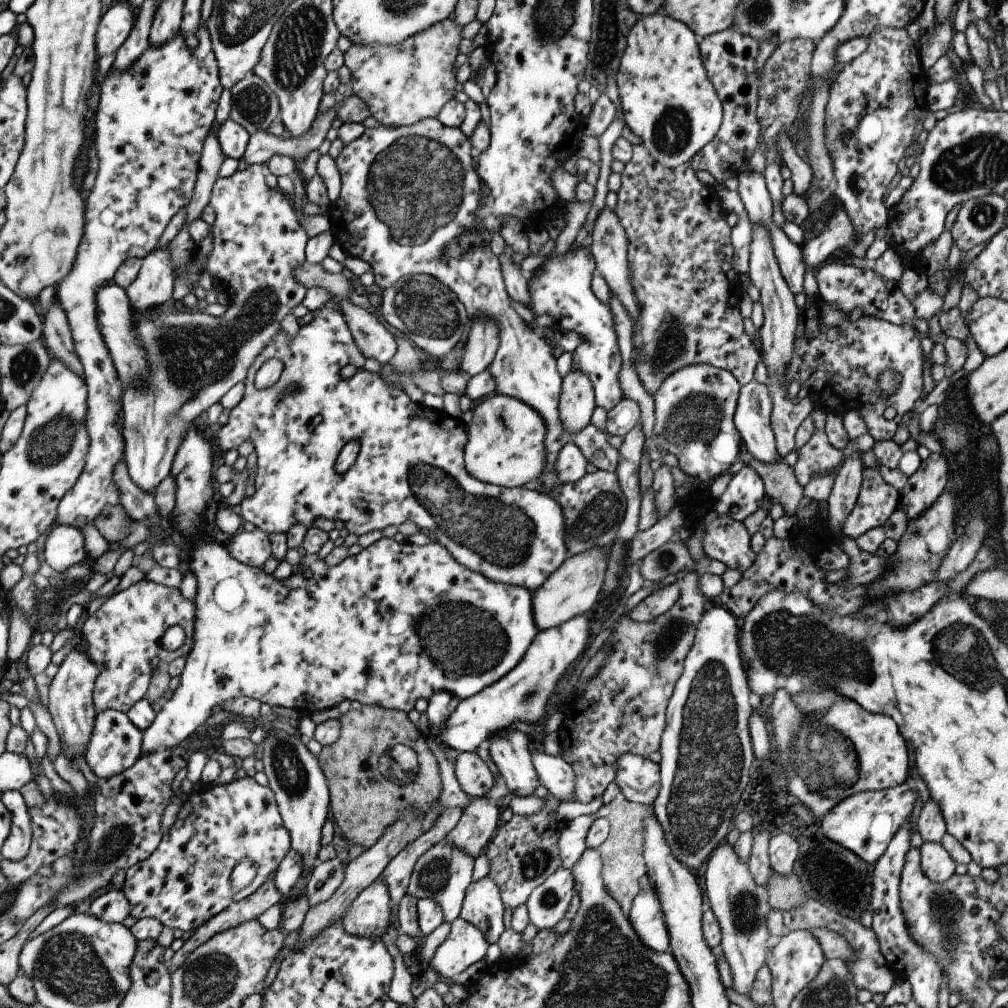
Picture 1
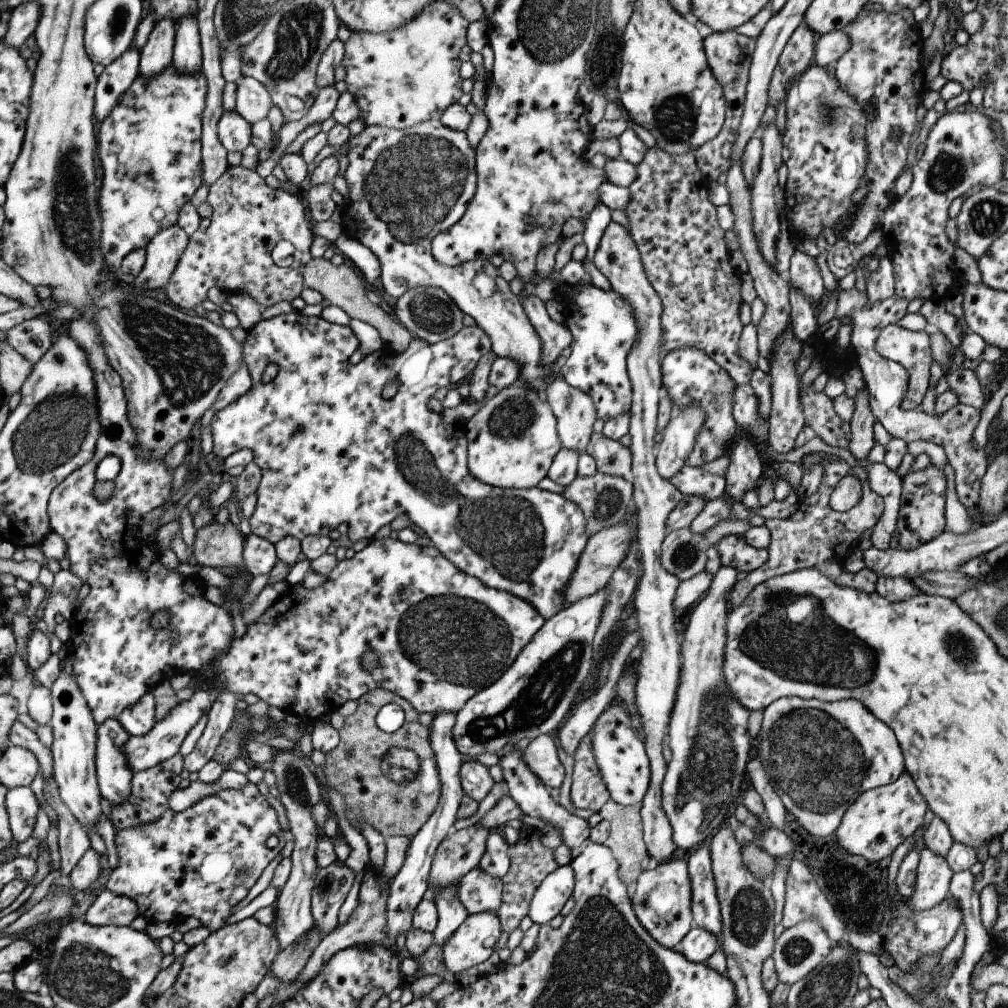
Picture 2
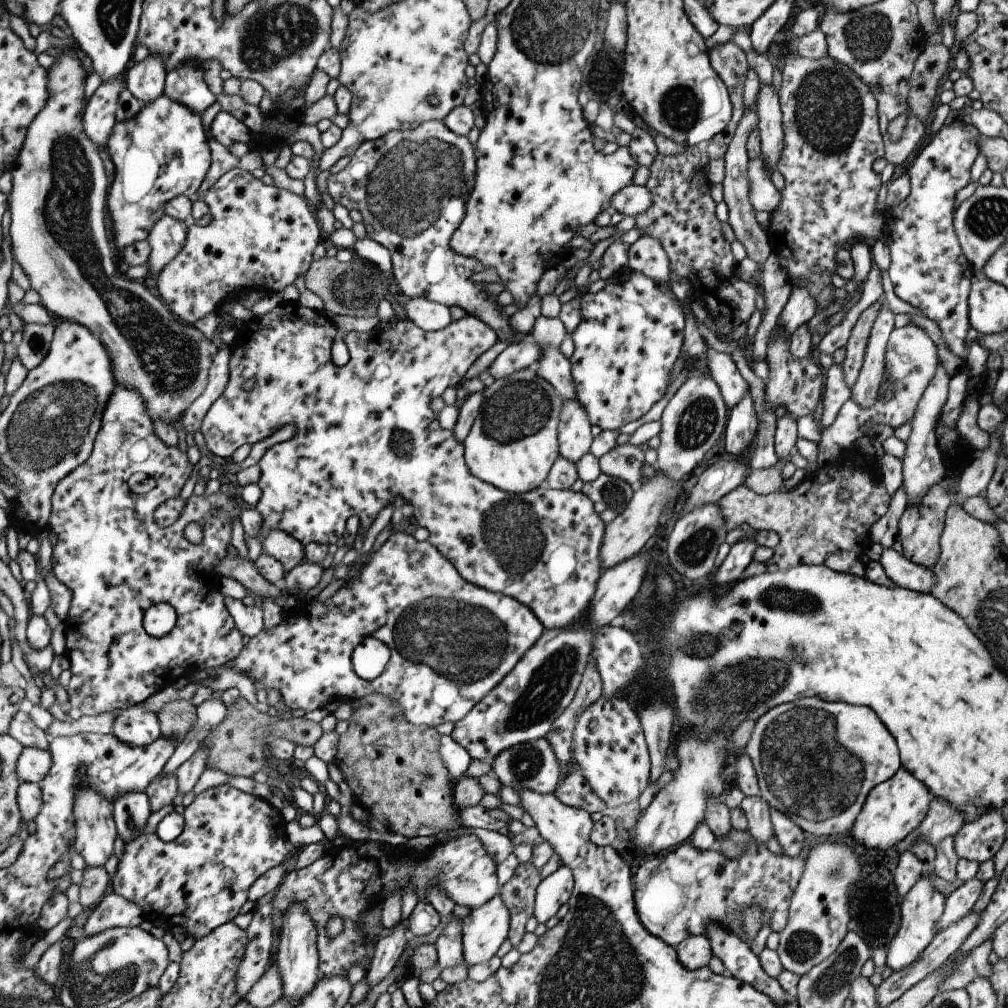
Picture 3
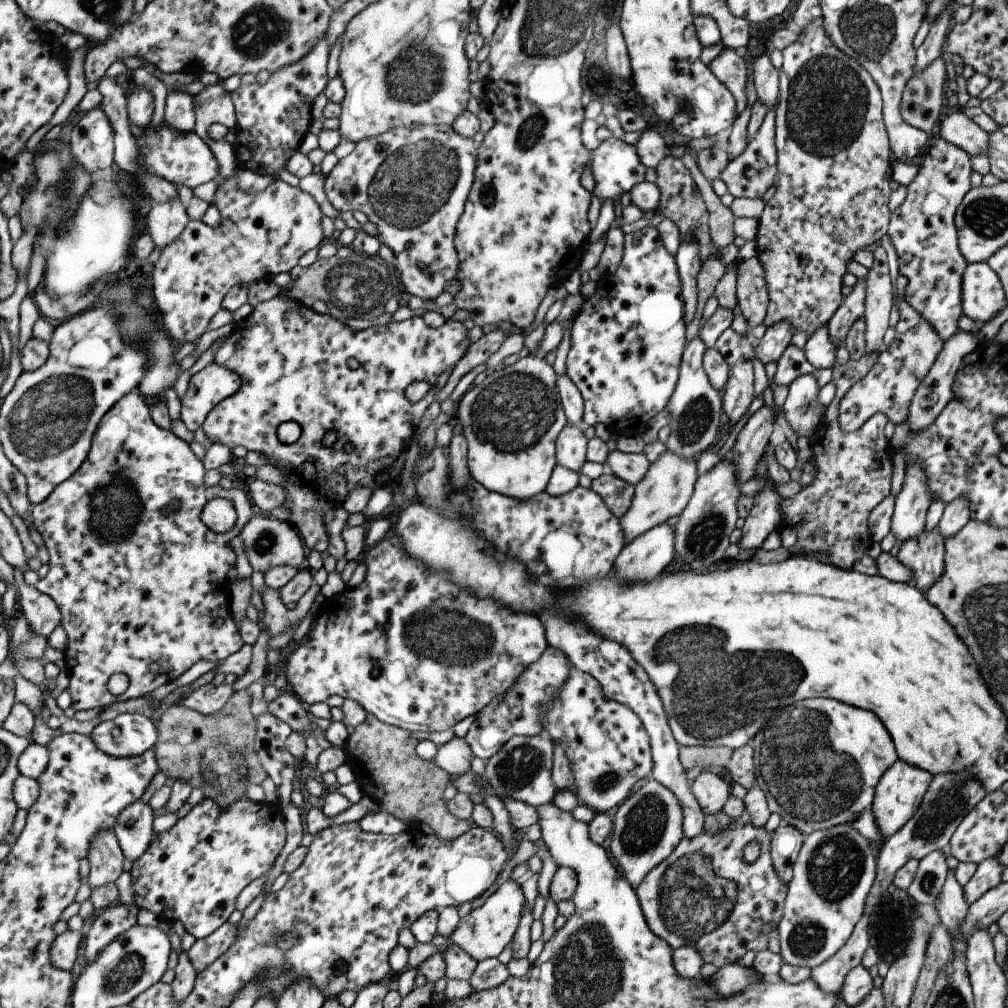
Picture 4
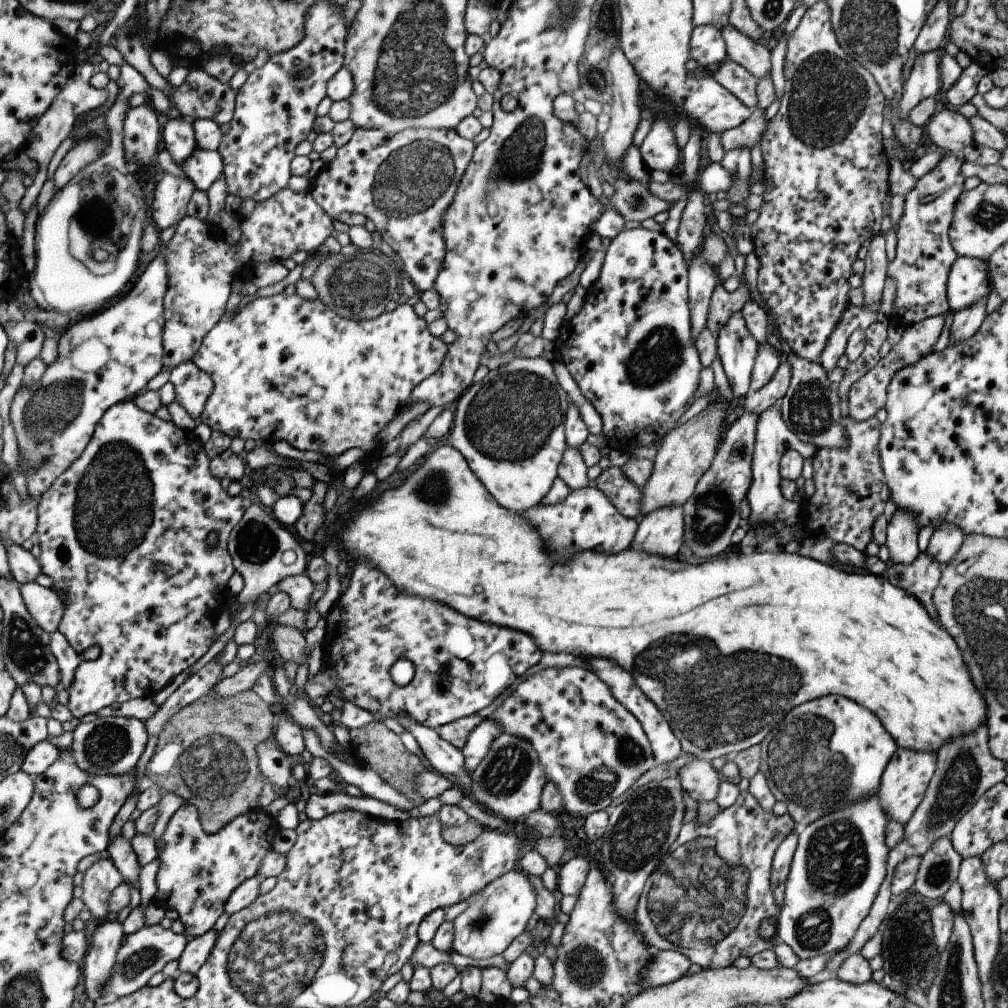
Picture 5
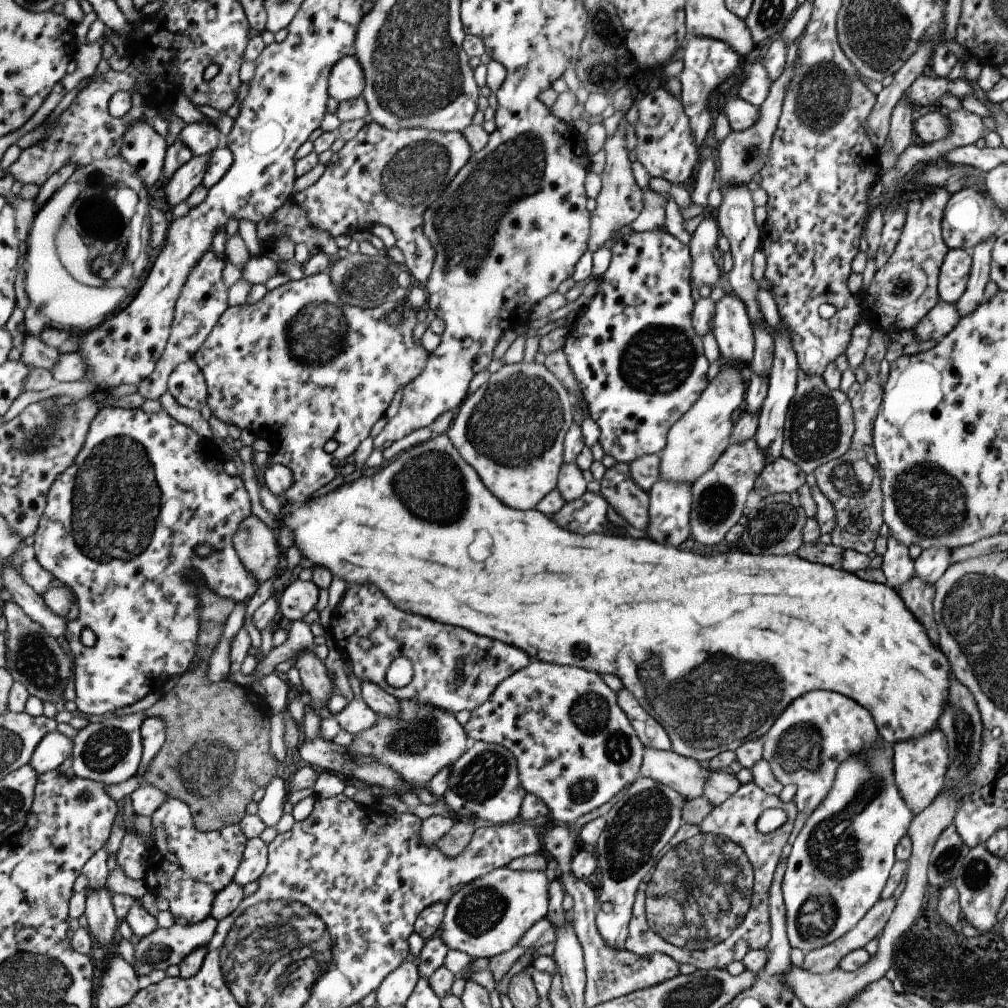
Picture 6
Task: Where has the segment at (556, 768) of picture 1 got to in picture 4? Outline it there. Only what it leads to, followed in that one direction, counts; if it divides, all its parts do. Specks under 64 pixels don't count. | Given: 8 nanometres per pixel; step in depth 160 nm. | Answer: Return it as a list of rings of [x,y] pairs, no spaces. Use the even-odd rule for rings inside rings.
[[[543,729],[532,737],[512,736],[485,762],[485,780],[490,784],[497,798],[501,795],[511,797],[532,807],[551,802],[556,793],[551,780],[552,740]]]

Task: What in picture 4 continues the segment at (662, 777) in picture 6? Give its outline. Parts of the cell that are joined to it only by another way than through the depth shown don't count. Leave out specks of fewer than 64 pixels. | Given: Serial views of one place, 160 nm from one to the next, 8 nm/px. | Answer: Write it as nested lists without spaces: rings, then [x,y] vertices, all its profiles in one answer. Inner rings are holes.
[[[701,772],[693,779],[692,793],[704,816],[722,810],[723,803],[730,795],[728,785],[710,772]]]

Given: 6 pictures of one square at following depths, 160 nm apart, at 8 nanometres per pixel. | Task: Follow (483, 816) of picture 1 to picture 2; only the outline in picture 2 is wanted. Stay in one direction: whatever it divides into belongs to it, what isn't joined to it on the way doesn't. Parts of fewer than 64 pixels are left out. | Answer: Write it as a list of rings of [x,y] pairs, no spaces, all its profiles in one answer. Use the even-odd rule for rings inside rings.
[[[477,823],[447,833],[432,854],[428,874],[429,896],[431,887],[438,889],[459,880],[466,872],[477,867],[485,848],[489,830]]]

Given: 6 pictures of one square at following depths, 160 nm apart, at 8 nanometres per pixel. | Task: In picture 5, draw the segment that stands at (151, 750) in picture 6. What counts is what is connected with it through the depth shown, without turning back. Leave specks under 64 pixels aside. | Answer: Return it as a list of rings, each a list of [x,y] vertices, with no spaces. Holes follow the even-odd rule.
[[[250,504],[239,519],[239,522],[231,529],[228,534],[227,550],[232,560],[234,570],[236,570],[243,579],[242,590],[234,596],[236,600],[245,604],[255,602],[255,599],[261,592],[269,590],[273,584],[277,584],[282,578],[291,575],[301,575],[305,567],[305,554],[300,540],[292,528],[283,526],[267,508],[261,504]],[[285,552],[293,552],[295,560],[291,564],[283,564],[281,556]],[[213,660],[206,663],[194,674],[190,674],[182,684],[165,699],[159,706],[157,712],[144,720],[146,734],[148,732],[158,736],[162,726],[173,716],[180,708],[197,701],[205,696],[208,690],[221,679],[221,668]]]

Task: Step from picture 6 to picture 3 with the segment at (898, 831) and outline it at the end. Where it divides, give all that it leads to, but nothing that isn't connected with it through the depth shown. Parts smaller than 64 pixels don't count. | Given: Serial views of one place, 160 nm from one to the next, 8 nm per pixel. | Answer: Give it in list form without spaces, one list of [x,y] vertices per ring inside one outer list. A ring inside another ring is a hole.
[[[829,842],[817,844],[810,849],[804,861],[805,868],[803,868],[799,882],[790,896],[788,919],[783,930],[778,934],[779,940],[776,948],[780,965],[786,971],[797,976],[807,973],[813,966],[819,964],[837,948],[843,937],[850,935],[847,931],[847,922],[850,918],[847,914],[847,891],[853,882],[859,882],[859,873],[861,874],[855,854],[853,854],[851,848],[844,844]]]

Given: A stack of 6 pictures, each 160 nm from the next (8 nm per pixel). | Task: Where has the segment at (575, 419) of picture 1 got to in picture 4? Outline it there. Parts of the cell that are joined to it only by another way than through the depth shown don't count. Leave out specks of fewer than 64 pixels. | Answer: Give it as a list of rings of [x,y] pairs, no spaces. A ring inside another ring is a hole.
[[[565,423],[554,442],[554,457],[557,464],[577,473],[586,461],[587,441],[581,424]]]

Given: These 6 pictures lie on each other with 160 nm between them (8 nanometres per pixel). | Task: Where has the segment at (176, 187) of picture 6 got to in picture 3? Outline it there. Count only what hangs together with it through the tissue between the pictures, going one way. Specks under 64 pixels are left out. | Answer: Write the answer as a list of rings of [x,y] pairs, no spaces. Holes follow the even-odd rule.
[[[165,215],[152,226],[146,238],[150,251],[146,260],[148,271],[145,276],[155,278],[175,258],[185,242],[187,225],[187,222]]]

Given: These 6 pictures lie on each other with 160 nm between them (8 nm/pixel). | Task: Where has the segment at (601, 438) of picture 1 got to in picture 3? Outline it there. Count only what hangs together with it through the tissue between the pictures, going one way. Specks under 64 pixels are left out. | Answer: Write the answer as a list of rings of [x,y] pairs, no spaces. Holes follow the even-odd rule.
[[[629,443],[615,445],[598,458],[599,468],[606,475],[625,481],[636,491],[641,485],[640,468],[644,452]]]

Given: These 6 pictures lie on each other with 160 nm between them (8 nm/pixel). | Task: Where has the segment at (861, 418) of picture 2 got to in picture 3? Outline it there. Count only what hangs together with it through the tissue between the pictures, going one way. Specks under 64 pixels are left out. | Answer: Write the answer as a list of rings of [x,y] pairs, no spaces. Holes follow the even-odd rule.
[[[882,302],[868,334],[859,374],[848,392],[849,398],[864,409],[869,408],[877,398],[880,377],[884,370],[885,343],[893,328],[893,316],[886,307],[886,302]]]

